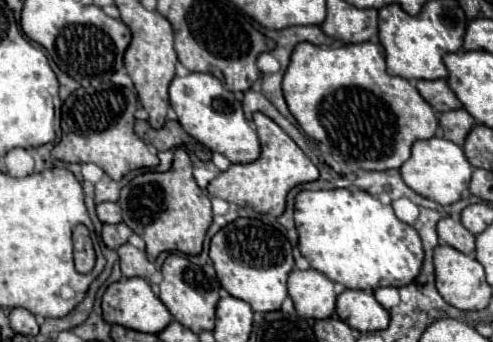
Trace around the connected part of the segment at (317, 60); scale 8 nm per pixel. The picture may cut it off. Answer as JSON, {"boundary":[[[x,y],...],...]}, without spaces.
{"boundary":[[[298,43],[290,55],[290,65],[284,73],[282,91],[290,113],[302,127],[302,131],[324,143],[332,155],[342,157],[352,171],[386,171],[402,167],[410,157],[410,147],[418,139],[434,137],[438,129],[438,117],[432,107],[418,95],[416,87],[402,79],[386,73],[384,47],[380,43],[356,43],[342,47],[318,47],[312,43]]]}

